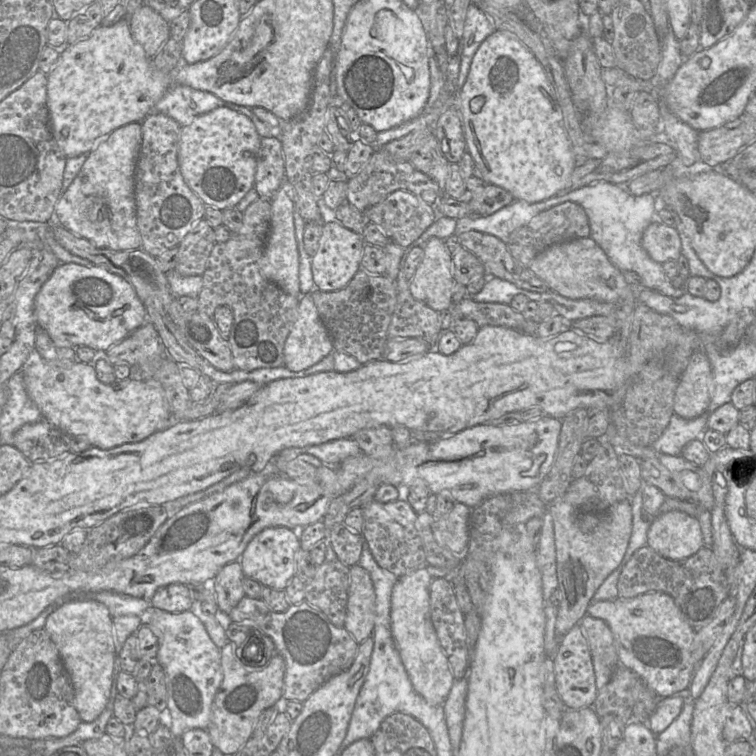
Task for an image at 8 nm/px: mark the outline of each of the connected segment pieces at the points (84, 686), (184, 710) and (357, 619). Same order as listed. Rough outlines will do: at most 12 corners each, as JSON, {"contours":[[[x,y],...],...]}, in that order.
{"contours":[[[65,603],[44,629],[58,648],[84,722],[110,698],[108,608]],[[150,606],[172,733],[207,729],[221,649],[191,610]],[[350,567],[344,628],[360,644],[372,636],[376,595],[369,572]]]}

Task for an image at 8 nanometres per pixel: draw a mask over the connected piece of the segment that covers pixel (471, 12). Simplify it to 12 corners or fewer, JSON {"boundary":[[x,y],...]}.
{"boundary":[[472,3],[461,39],[458,91],[475,53],[495,31],[490,18]]}

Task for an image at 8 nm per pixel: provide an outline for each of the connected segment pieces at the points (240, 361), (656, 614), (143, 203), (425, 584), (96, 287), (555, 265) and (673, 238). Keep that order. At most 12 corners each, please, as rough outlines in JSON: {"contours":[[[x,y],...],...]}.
{"contours":[[[259,198],[208,258],[198,309],[233,312],[236,369],[284,365],[300,297],[259,260],[271,201]],[[665,592],[592,601],[619,665],[688,691],[694,629]],[[141,122],[135,205],[141,248],[177,247],[206,205],[180,171],[182,126]],[[426,566],[399,577],[391,632],[414,690],[443,705],[455,678],[431,621]],[[60,264],[34,300],[56,347],[105,352],[147,321],[125,279]],[[589,236],[528,268],[570,299],[616,303],[628,284]],[[651,222],[641,245],[660,264],[682,255],[675,227]]]}

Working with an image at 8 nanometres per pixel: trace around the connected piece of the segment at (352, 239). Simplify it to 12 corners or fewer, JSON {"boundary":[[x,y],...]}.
{"boundary":[[324,224],[312,257],[314,289],[345,288],[359,269],[363,236]]}

